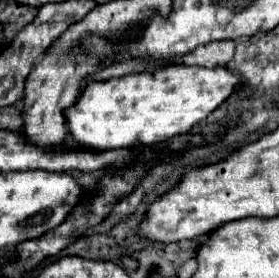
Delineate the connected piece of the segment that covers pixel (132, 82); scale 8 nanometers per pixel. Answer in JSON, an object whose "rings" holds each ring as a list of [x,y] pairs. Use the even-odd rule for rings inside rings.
{"rings":[[[168,65],[160,67],[152,73],[130,73],[124,77],[114,77],[108,81],[94,81],[90,83],[76,105],[72,105],[66,111],[66,121],[72,137],[86,149],[94,151],[106,151],[106,149],[118,149],[118,147],[134,147],[138,143],[144,145],[156,145],[158,141],[168,141],[176,135],[188,133],[194,125],[204,121],[218,105],[222,105],[234,89],[242,85],[240,75],[232,73],[226,67],[188,67],[188,65]]]}

